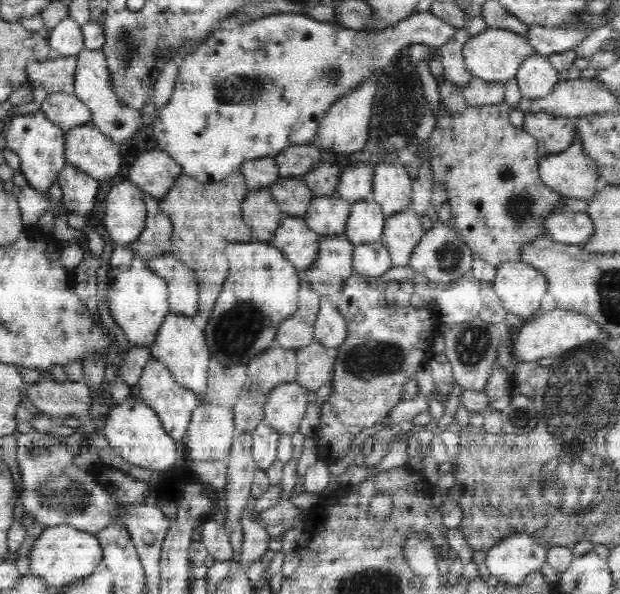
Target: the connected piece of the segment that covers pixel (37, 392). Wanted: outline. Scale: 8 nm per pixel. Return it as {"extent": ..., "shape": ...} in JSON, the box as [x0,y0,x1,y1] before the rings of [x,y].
{"extent":[27,379,93,420],"shape":[[[41,379],[27,387],[27,397],[35,405],[39,412],[47,416],[62,420],[68,416],[82,417],[87,409],[91,409],[93,403],[93,391],[85,384],[84,381],[78,382],[57,382],[51,379]]]}

